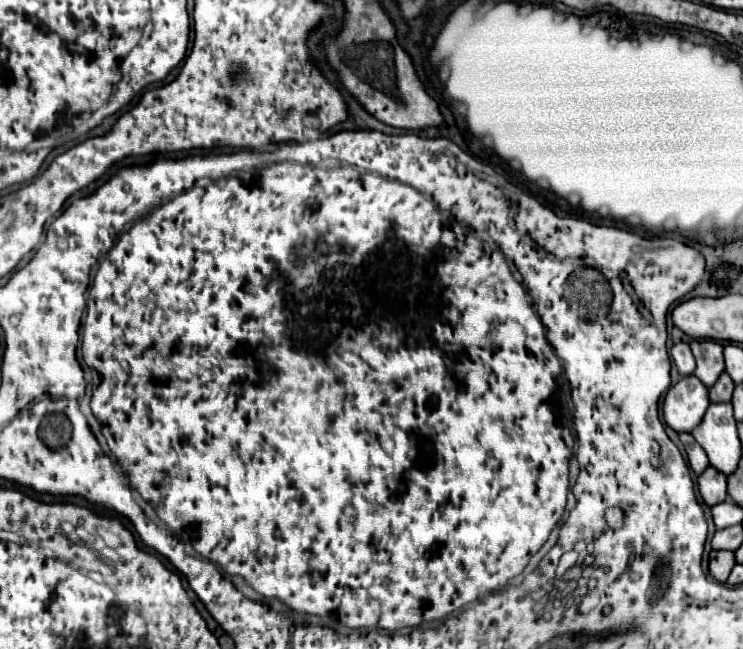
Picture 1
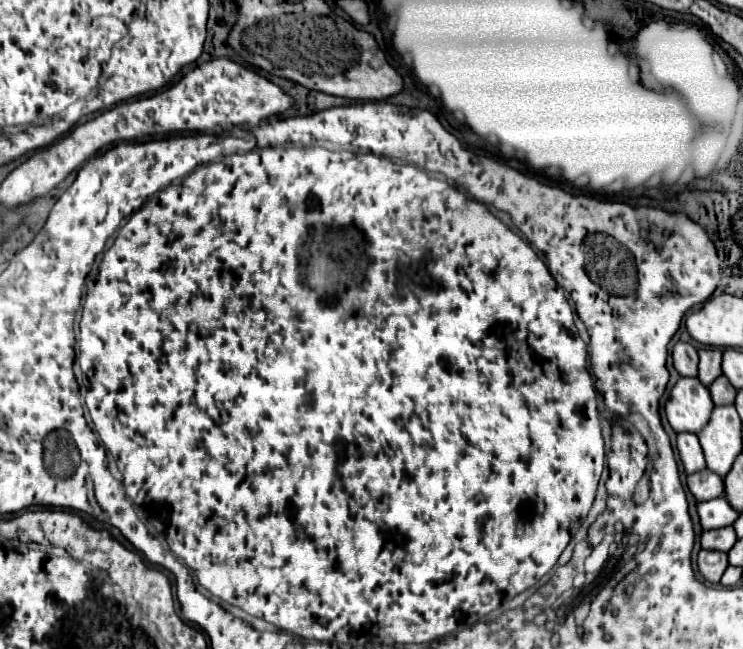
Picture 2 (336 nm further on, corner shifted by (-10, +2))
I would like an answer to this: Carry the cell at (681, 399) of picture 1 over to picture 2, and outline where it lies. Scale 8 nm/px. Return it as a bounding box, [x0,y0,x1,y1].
[664,377,712,433]

